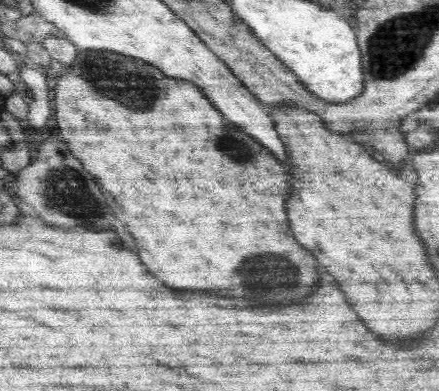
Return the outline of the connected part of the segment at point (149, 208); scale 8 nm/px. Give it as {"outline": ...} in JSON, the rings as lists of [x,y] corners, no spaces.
{"outline":[[[104,50],[78,54],[74,66],[66,68],[66,71],[68,71],[66,76],[58,77],[58,86],[53,86],[60,136],[71,149],[71,153],[84,164],[86,172],[90,172],[98,180],[98,184],[106,192],[110,192],[110,196],[116,198],[118,206],[128,212],[128,218],[132,214],[132,220],[128,220],[126,226],[138,244],[142,264],[158,280],[162,280],[169,288],[175,290],[207,291],[213,295],[242,298],[242,300],[272,300],[272,304],[284,304],[284,300],[304,300],[304,296],[308,296],[308,292],[316,288],[316,276],[320,274],[318,270],[320,264],[306,248],[302,248],[294,240],[288,224],[288,214],[284,208],[284,200],[288,198],[288,174],[284,172],[284,166],[280,166],[276,158],[268,150],[264,150],[254,138],[240,132],[234,124],[232,126],[226,124],[224,116],[216,112],[214,106],[202,96],[202,89],[198,85],[188,80],[164,78],[160,70],[156,70],[154,66],[142,60],[104,52]]]}

